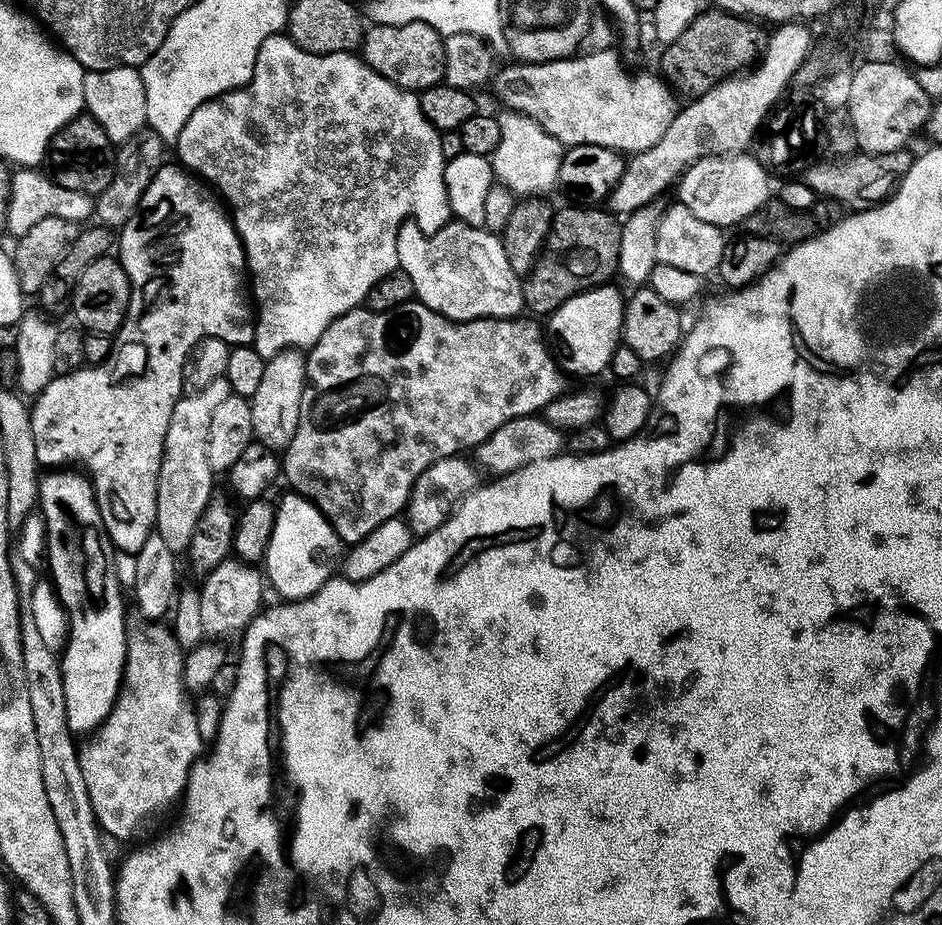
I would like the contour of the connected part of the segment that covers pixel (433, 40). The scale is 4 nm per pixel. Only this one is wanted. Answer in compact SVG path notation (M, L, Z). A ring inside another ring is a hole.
M426 22L372 24L364 33L364 63L399 88L421 93L444 78L444 37Z

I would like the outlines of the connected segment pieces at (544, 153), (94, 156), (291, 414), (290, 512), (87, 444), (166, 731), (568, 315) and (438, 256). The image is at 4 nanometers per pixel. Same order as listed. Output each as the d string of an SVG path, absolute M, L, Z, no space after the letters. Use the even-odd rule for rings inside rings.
M501 111L496 116L498 126L502 128L502 136L498 138L498 146L492 151L492 174L499 183L505 184L517 198L540 198L552 187L557 187L560 179L560 163L566 148L538 122L521 112Z
M81 114L54 134L54 138L48 144L46 164L52 167L50 175L55 184L95 198L102 190L106 190L106 186L110 186L110 178L114 178L116 148L106 130L98 126L93 116Z
M288 348L265 360L262 378L258 382L258 390L250 398L252 409L252 435L259 443L273 450L283 450L294 438L294 430L298 430L298 418L302 406L304 386L308 383L305 353L295 348Z
M287 494L275 505L274 530L264 551L262 572L267 583L277 592L277 597L304 600L314 594L324 583L333 579L342 560L342 541L330 522L307 498Z
M172 162L165 163L164 167L158 170L158 174L154 174L150 186L146 186L146 194L142 194L142 202L138 210L118 232L118 259L120 265L126 270L126 278L132 287L128 316L119 330L118 343L113 347L103 366L85 366L61 376L53 375L52 381L36 395L30 404L32 409L30 426L34 426L34 450L38 450L40 465L48 470L60 470L65 466L79 466L86 470L86 475L91 480L92 489L96 495L96 505L102 514L104 529L108 539L112 541L113 549L133 554L140 552L142 546L146 546L146 538L154 535L158 474L162 466L166 430L170 426L170 414L174 414L174 406L180 401L184 392L184 363L188 361L192 348L198 341L206 338L225 340L230 346L237 342L252 342L256 339L256 317L254 304L250 299L250 284L246 279L244 244L240 240L240 235L236 233L236 226L232 222L231 215L222 207L221 201L214 195L211 187L201 183L193 173L173 164Z
M139 622L127 629L128 633L128 649L126 650L126 658L124 659L124 679L120 682L120 693L116 696L114 706L110 710L108 717L100 724L95 732L87 737L85 744L79 745L78 751L80 754L80 765L82 766L82 778L86 782L86 794L90 794L90 806L96 815L96 823L100 826L101 833L113 836L116 840L128 840L131 836L136 836L140 832L140 827L144 824L144 819L147 816L152 816L155 812L163 810L167 804L172 804L181 799L184 794L184 789L188 786L188 773L191 772L193 764L201 759L202 753L205 751L206 744L199 737L198 723L195 722L195 714L193 705L190 703L189 693L184 689L183 668L185 650L180 648L176 641L173 629L164 622ZM153 684L157 688L157 692L151 696L146 689Z
M599 286L579 292L547 317L547 335L554 341L558 363L569 377L596 376L600 371L603 373L614 350L622 343L626 300L623 295L620 297L618 289L610 287Z
M406 222L398 230L398 268L410 274L410 282L414 282L416 291L415 299L447 320L511 320L525 311L524 285L521 277L510 270L510 258L506 258L504 241L485 227L475 228L469 224L449 222L437 232L429 234L418 225Z

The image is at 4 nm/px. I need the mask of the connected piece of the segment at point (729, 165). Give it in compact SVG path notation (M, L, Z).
M729 154L726 156L702 156L685 170L675 185L678 203L686 206L690 214L710 222L721 230L731 224L743 225L748 215L754 214L773 195L774 184L768 181L769 169L763 168L752 154Z

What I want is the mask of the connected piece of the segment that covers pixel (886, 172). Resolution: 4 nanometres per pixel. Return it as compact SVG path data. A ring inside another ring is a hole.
M908 150L886 154L857 151L854 156L827 159L817 159L804 169L802 178L810 186L810 190L814 190L817 197L825 201L843 204L845 209L863 210L879 205L896 191L896 187L910 170L914 156Z

